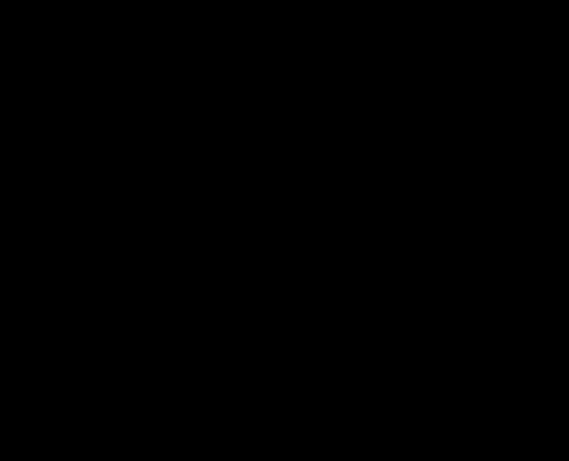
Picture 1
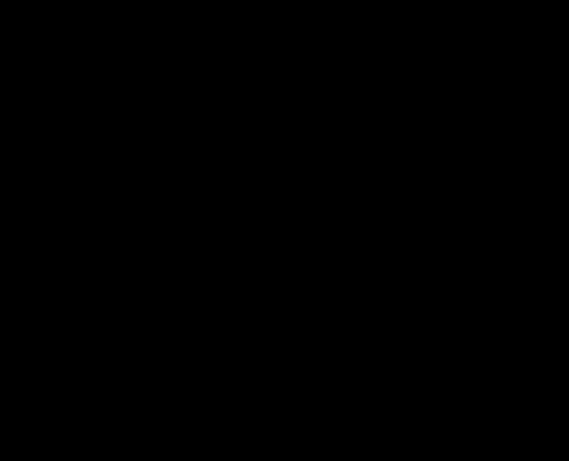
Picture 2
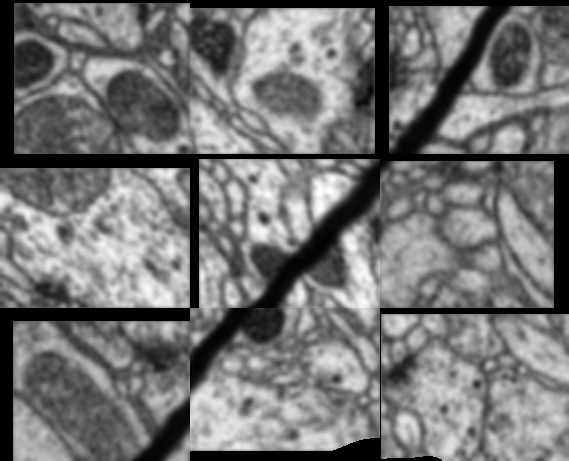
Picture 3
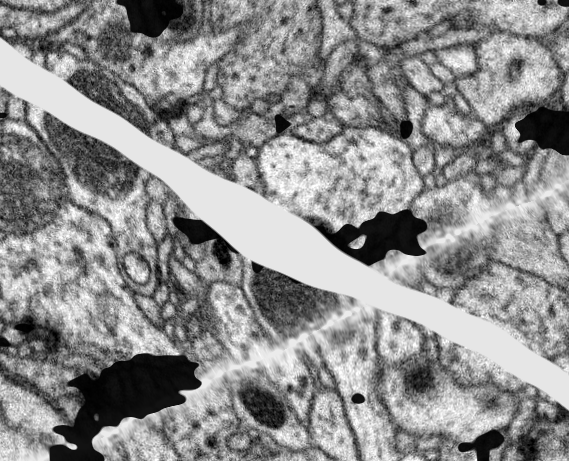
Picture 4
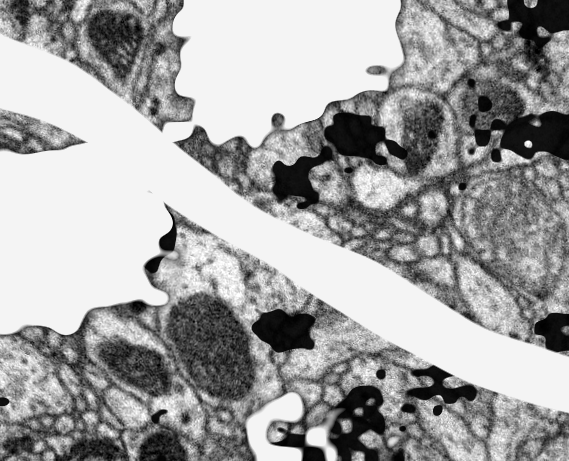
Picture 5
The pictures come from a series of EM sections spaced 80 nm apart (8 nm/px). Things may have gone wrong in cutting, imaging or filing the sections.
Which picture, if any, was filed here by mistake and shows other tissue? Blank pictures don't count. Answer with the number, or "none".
none

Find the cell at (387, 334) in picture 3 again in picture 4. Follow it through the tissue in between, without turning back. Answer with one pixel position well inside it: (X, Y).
(395, 338)

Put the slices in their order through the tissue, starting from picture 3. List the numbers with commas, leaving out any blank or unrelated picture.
3, 5, 4

